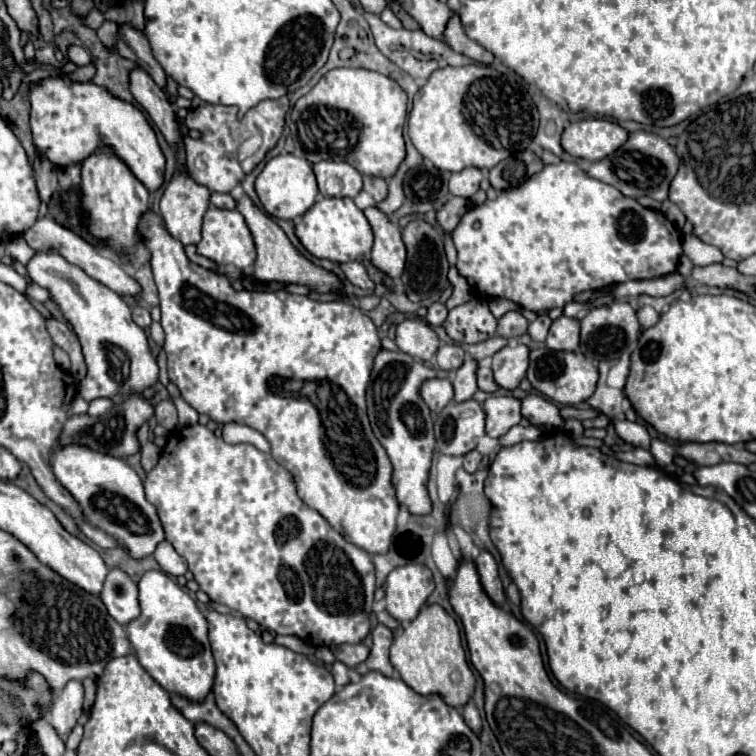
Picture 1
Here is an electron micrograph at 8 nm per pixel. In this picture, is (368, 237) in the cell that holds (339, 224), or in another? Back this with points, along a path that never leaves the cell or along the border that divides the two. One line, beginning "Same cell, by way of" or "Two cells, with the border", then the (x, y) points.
Same cell, by way of (352, 232)

